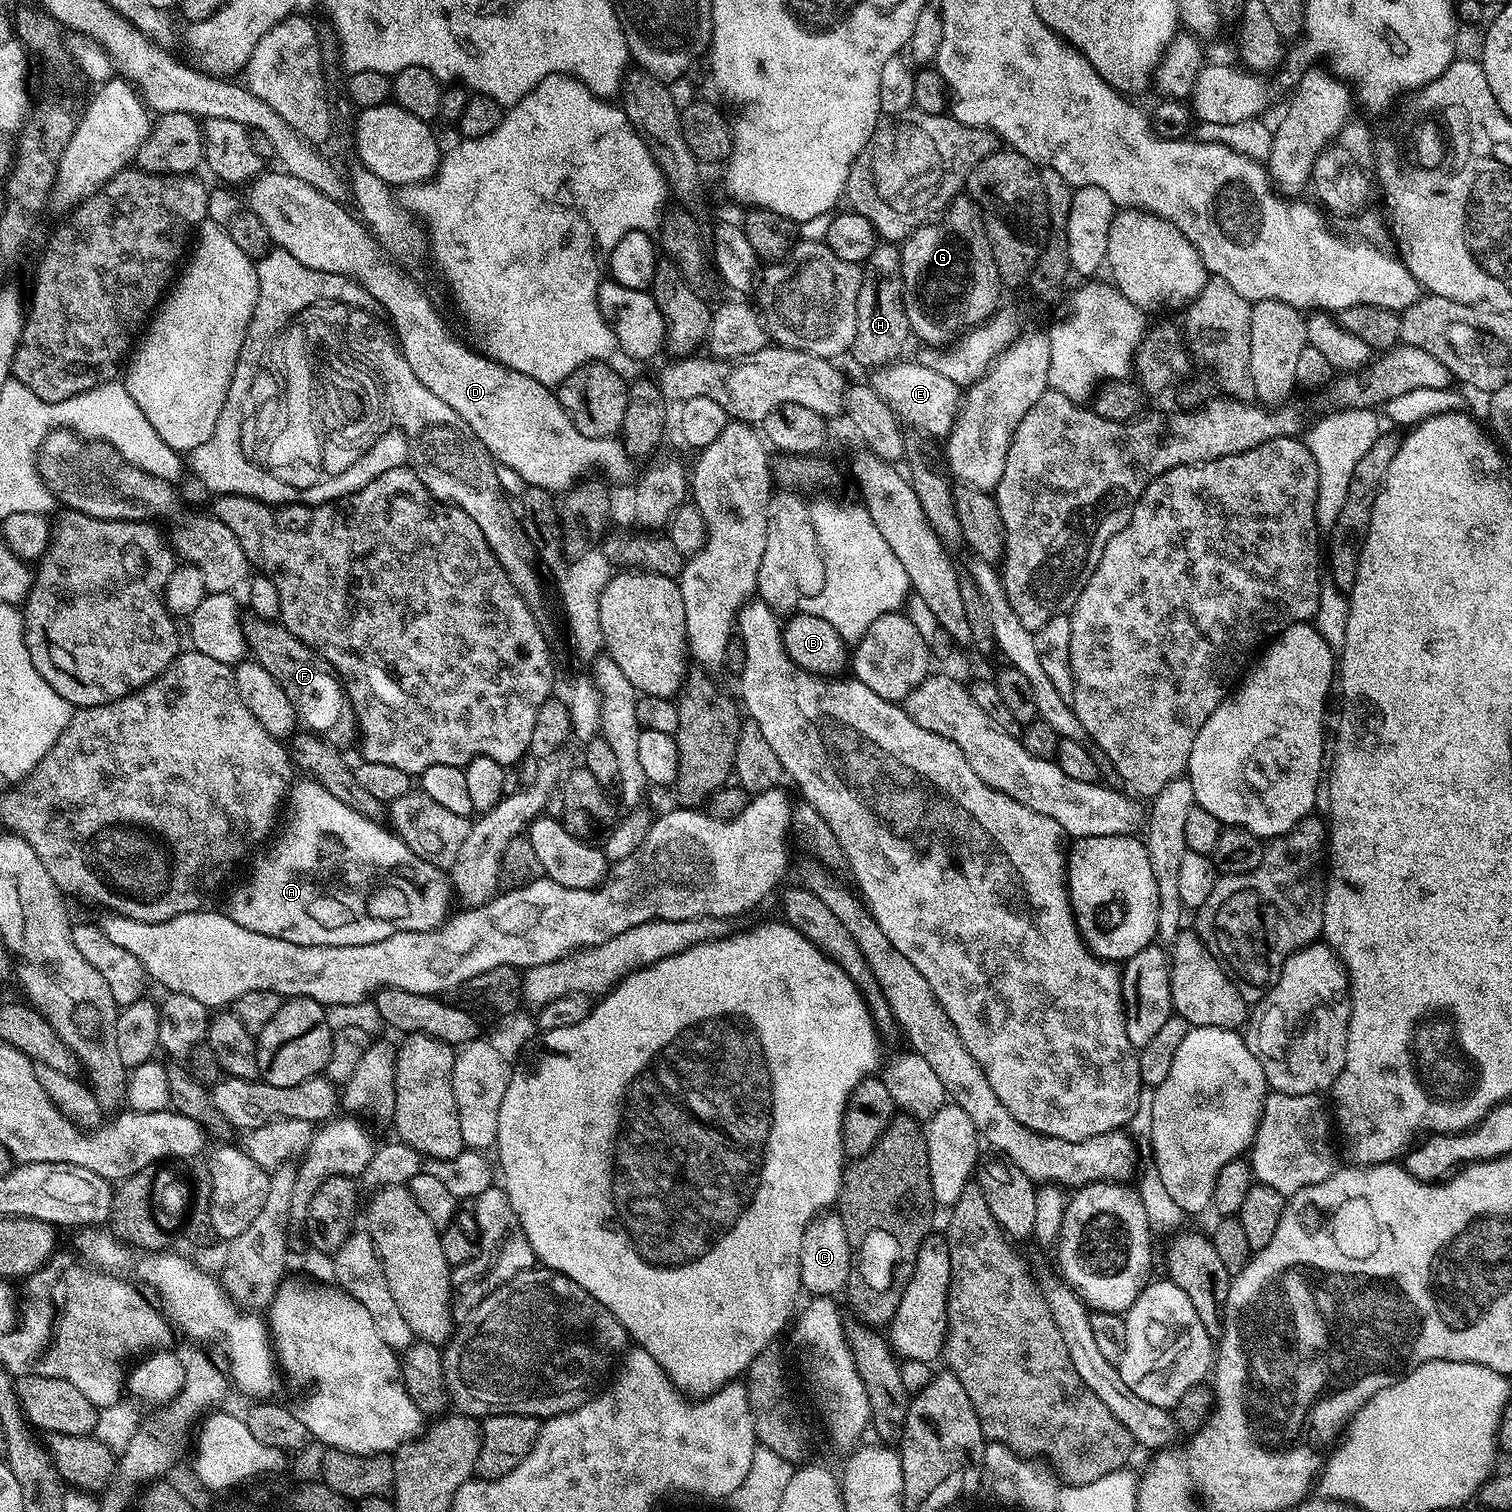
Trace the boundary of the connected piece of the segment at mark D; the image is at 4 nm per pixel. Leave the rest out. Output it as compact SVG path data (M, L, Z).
M261 171L247 185L246 199L258 214L262 226L266 226L266 234L270 234L273 245L279 251L298 258L302 266L319 272L330 272L337 278L343 278L349 272L360 279L360 284L388 311L387 319L390 321L391 331L394 333L395 343L400 352L410 362L410 370L414 370L414 378L430 390L430 394L438 394L450 410L458 413L458 418L474 430L478 442L486 446L486 450L501 468L514 470L524 479L525 485L530 488L541 488L553 494L563 494L589 474L602 474L612 476L615 472L624 472L628 468L630 455L619 439L603 436L602 438L586 438L574 426L571 416L560 404L553 389L547 388L527 372L510 370L496 360L489 360L479 351L467 348L458 340L454 340L443 320L436 313L427 296L419 286L406 276L393 257L382 247L379 240L368 231L367 227L351 211L347 212L339 203L339 199L322 194L322 190L314 190L302 178L294 178L289 172Z

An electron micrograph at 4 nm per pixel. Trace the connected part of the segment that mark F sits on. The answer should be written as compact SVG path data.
M255 618L249 621L245 623L245 639L251 653L285 690L303 729L323 738L339 750L347 750L355 740L357 743L359 724L356 710L333 668L283 625Z

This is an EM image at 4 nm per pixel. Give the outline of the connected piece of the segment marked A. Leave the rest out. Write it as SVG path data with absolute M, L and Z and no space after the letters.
M297 779L287 793L276 841L274 836L263 849L265 852L253 862L252 873L233 890L227 915L238 926L254 930L254 934L282 938L298 946L362 946L382 942L390 934L440 927L450 912L449 877L445 873L443 876L441 869L429 860L418 858L395 831L384 829L381 823L343 805L317 779L306 779L309 780Z

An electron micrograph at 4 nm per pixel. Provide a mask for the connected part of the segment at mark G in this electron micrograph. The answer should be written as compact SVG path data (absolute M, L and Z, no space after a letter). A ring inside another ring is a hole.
M961 194L956 197L948 206L947 212L943 217L933 223L923 224L923 226L912 233L907 240L903 241L900 248L900 265L902 266L902 282L904 283L904 309L906 310L906 318L908 319L908 327L911 335L916 336L921 341L919 342L924 346L948 346L953 342L960 339L964 333L970 331L971 328L976 328L979 324L983 324L984 321L989 320L996 312L996 309L1001 307L1002 300L1000 300L1000 288L1002 289L1002 281L998 274L998 266L994 262L994 254L992 253L992 247L988 241L988 235L986 234L986 226L984 225L984 219L980 217L980 208L974 203L967 195Z

